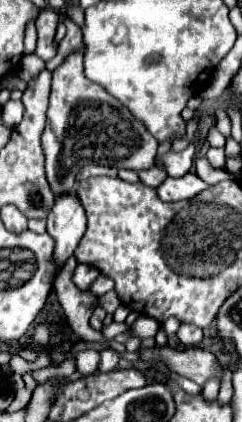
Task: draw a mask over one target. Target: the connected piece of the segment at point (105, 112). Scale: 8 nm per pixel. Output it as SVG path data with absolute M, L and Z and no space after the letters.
M80 49L72 51L52 73L50 107L46 115L46 129L42 133L42 149L46 157L46 177L52 193L58 197L74 191L76 175L86 163L134 171L150 169L154 165L158 141L118 99L114 99L98 83L86 79L84 49Z

